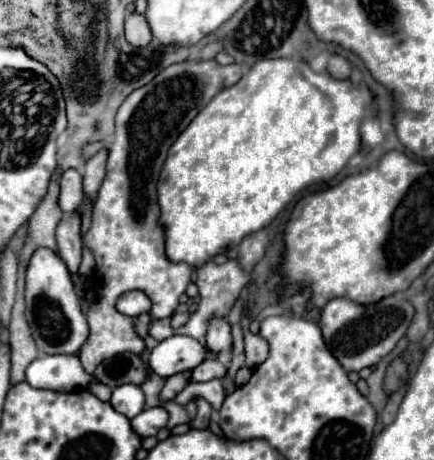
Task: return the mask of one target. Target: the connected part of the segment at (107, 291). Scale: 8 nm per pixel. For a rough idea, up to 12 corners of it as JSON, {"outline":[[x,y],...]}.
{"outline":[[181,61],[115,117],[83,237],[95,257],[81,365],[145,343],[125,291],[175,313],[191,267],[171,263],[157,177],[237,65]]}

